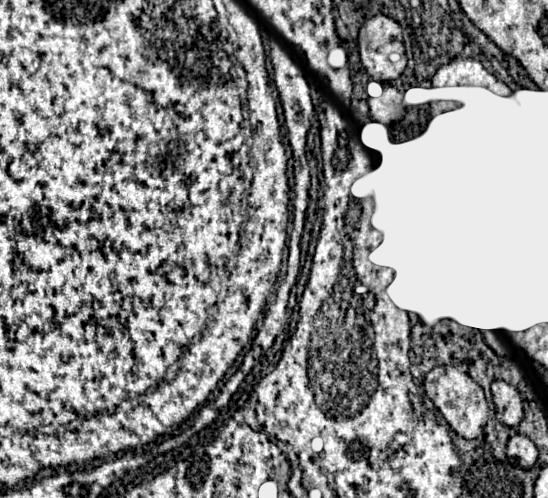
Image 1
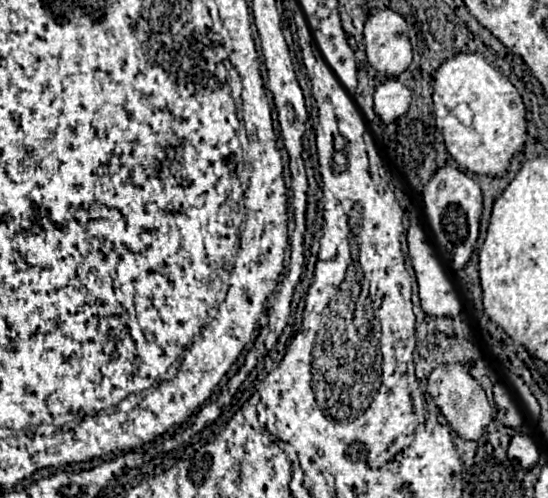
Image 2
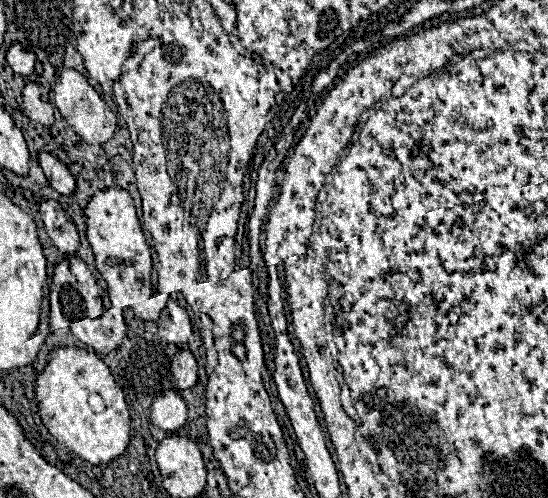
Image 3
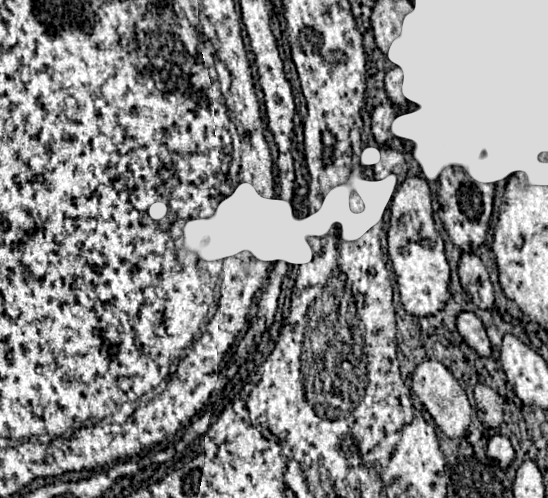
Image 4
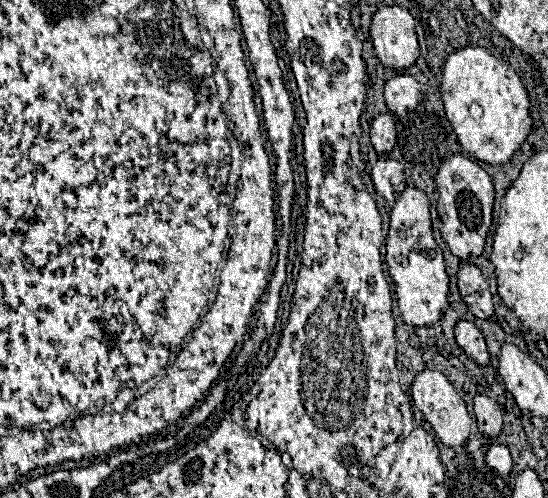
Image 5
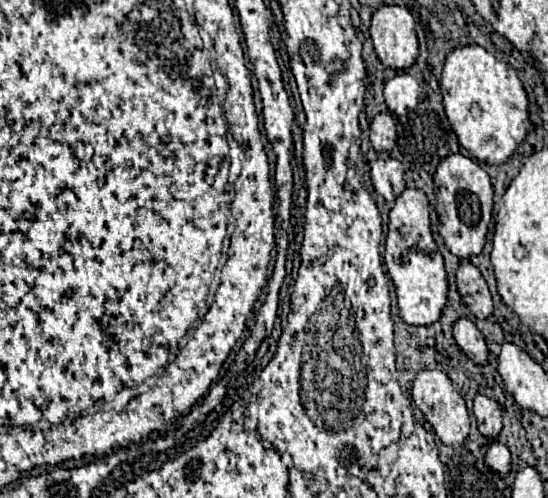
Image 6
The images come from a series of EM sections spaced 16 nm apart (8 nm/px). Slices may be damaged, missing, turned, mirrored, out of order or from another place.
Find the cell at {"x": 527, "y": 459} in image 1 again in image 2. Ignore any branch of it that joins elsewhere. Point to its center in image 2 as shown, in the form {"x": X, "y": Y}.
{"x": 523, "y": 448}

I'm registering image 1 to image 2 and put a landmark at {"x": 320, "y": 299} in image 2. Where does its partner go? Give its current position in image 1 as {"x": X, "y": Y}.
{"x": 313, "y": 302}

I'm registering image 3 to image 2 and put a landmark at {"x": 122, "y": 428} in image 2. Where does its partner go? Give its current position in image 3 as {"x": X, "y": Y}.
{"x": 406, "y": 58}

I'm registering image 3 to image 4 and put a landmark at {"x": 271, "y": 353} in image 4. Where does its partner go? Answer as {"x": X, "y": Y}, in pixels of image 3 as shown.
{"x": 258, "y": 138}

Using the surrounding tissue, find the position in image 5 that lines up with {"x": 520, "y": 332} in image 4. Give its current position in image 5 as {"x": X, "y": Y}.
{"x": 520, "y": 342}

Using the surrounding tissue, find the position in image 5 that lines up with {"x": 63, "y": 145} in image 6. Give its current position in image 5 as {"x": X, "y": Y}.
{"x": 63, "y": 145}

